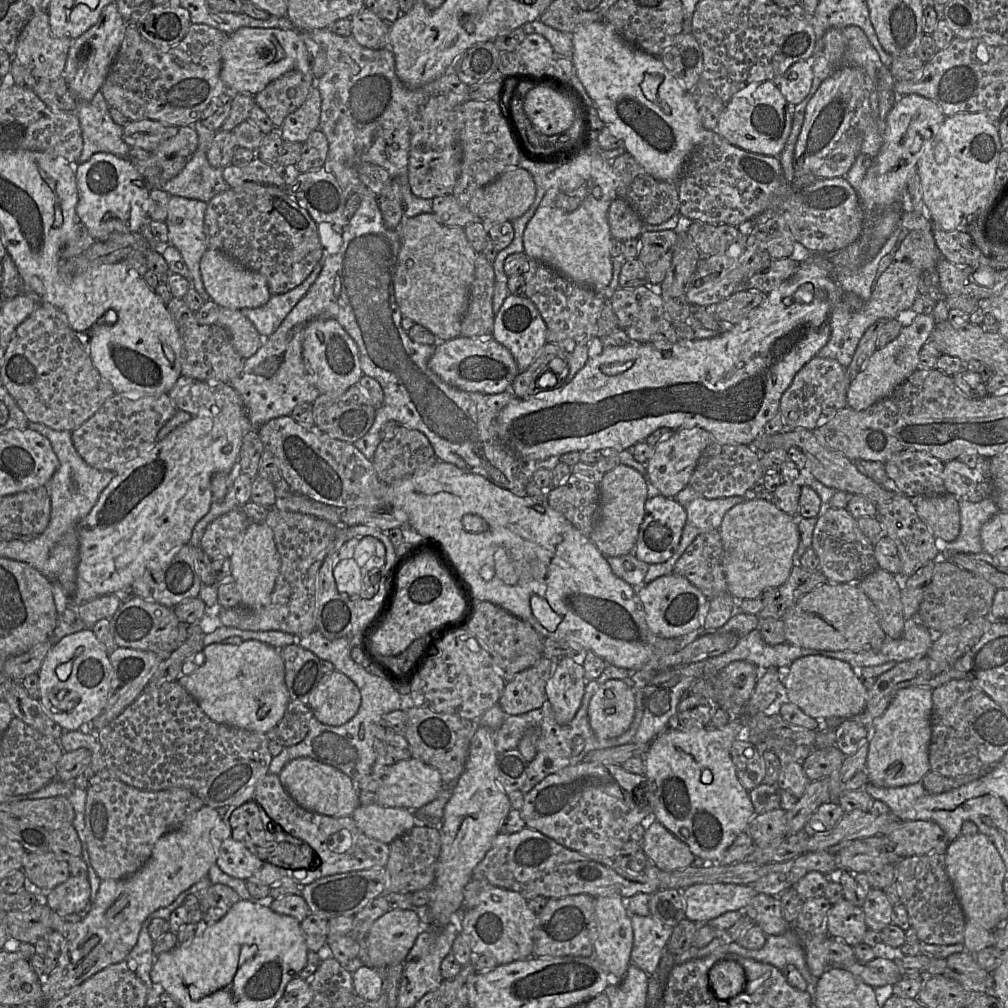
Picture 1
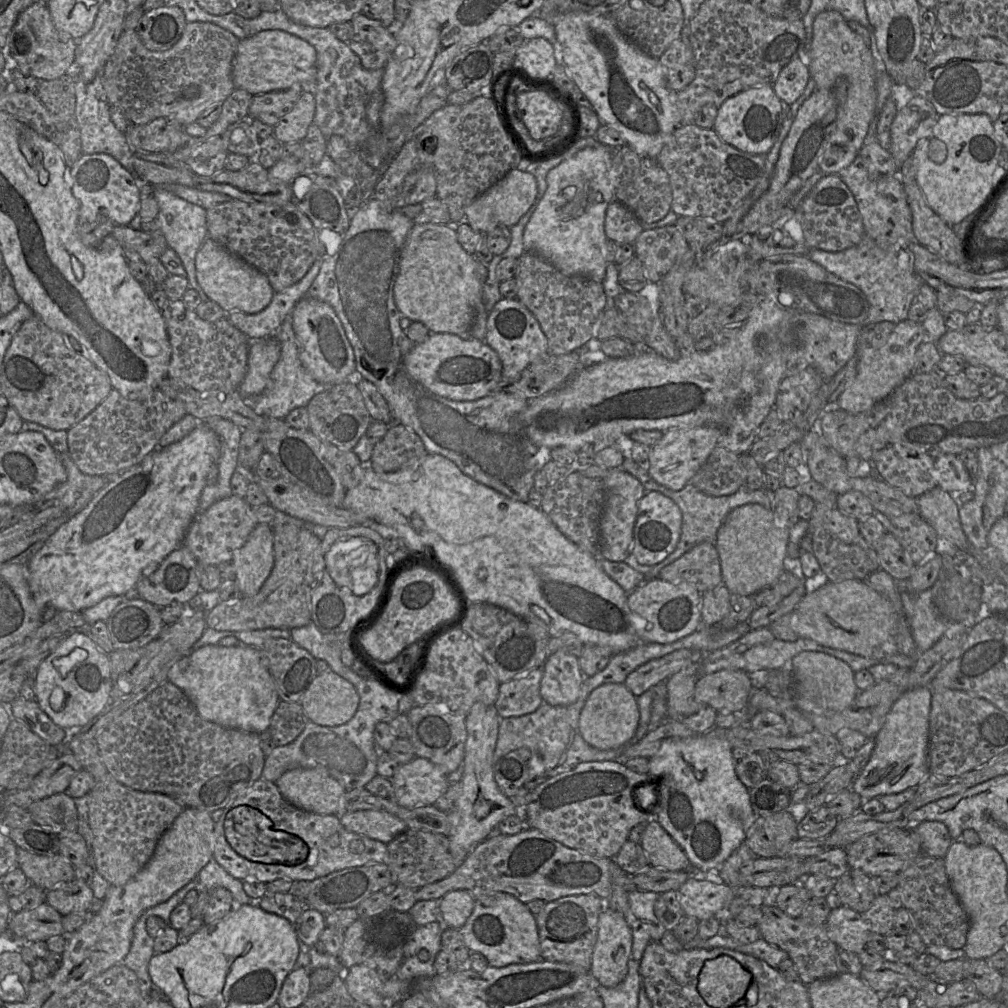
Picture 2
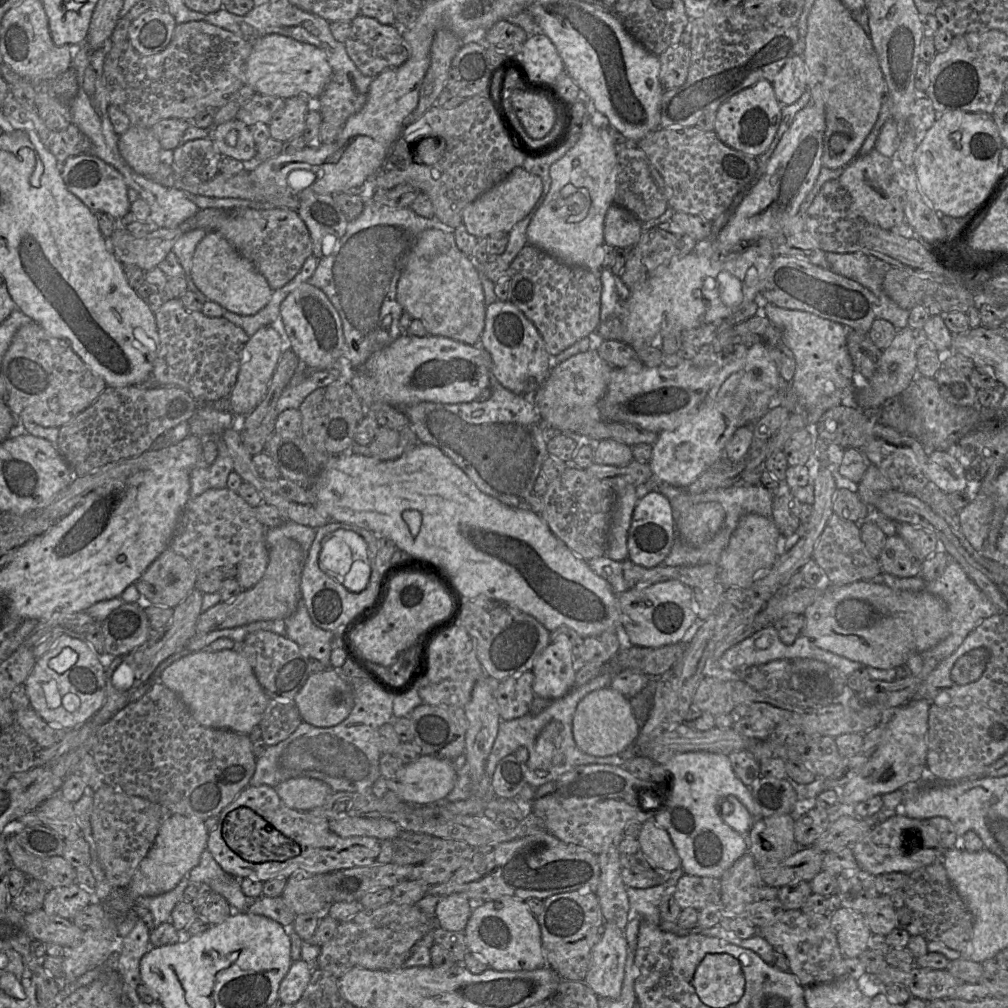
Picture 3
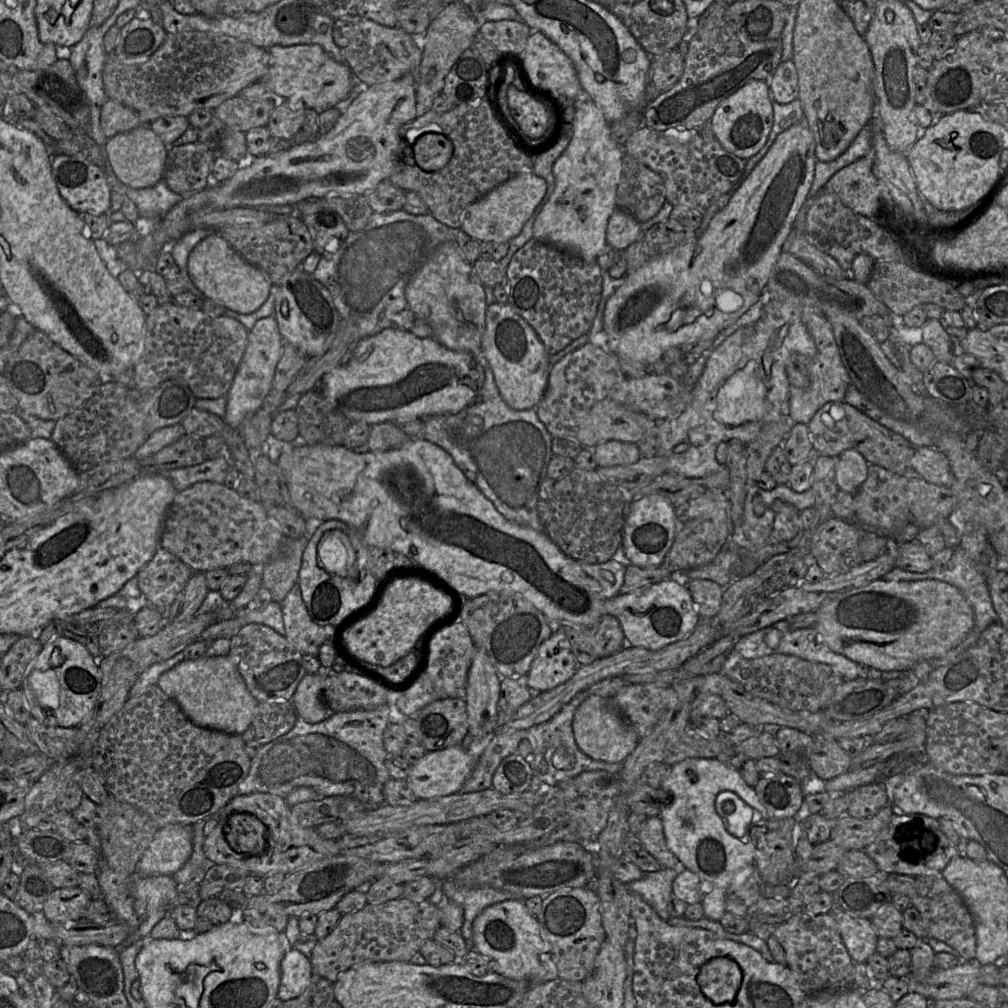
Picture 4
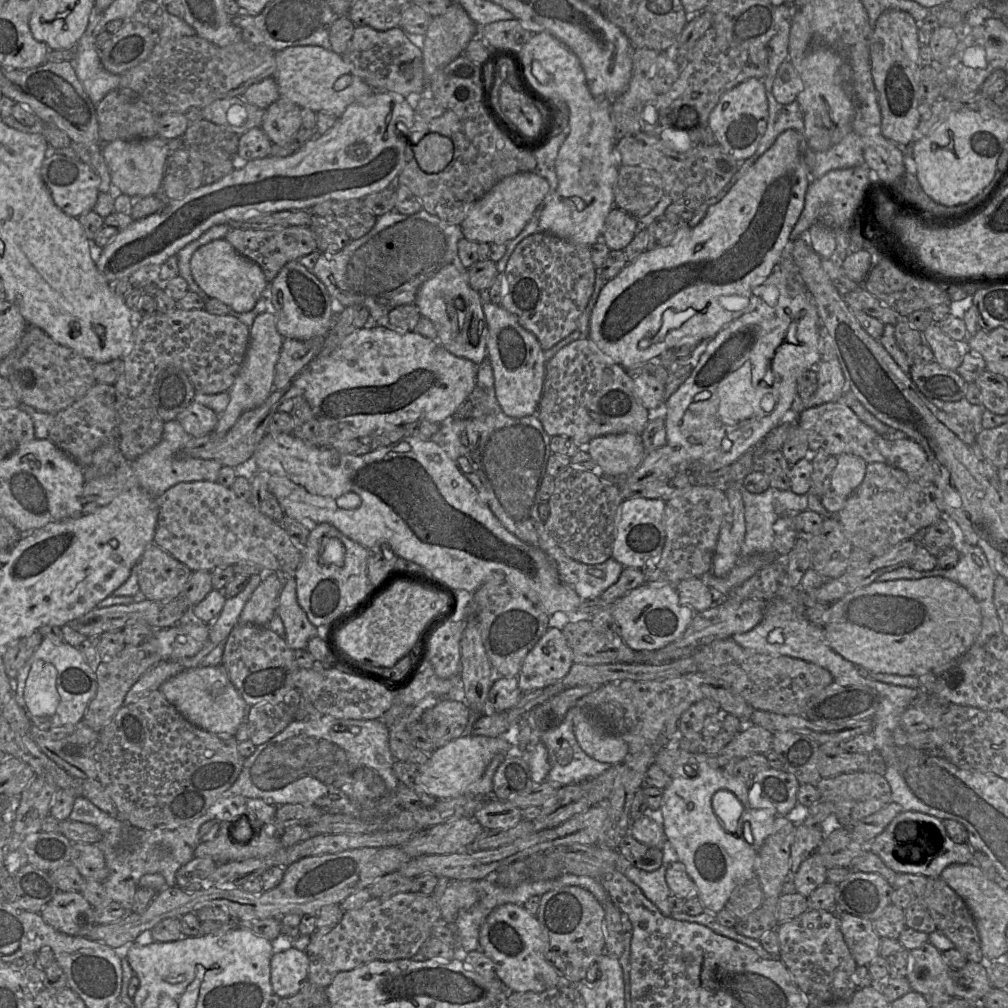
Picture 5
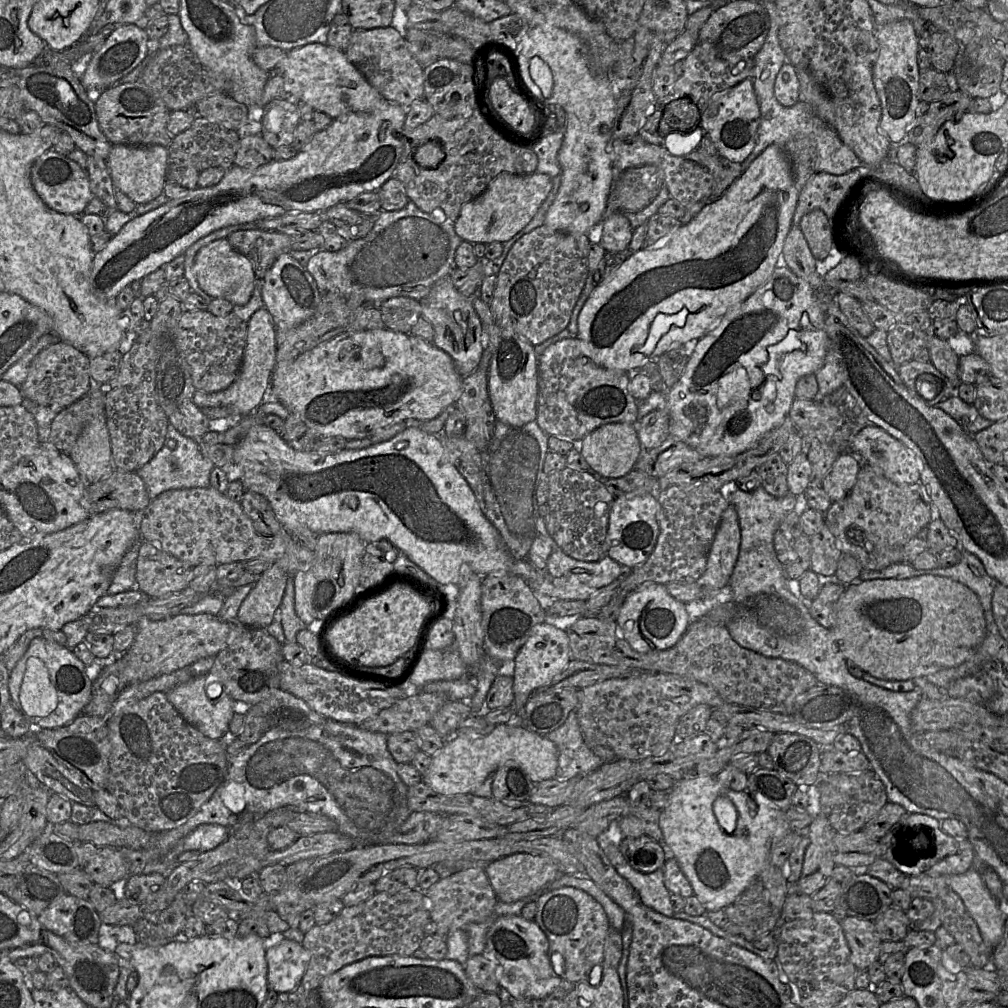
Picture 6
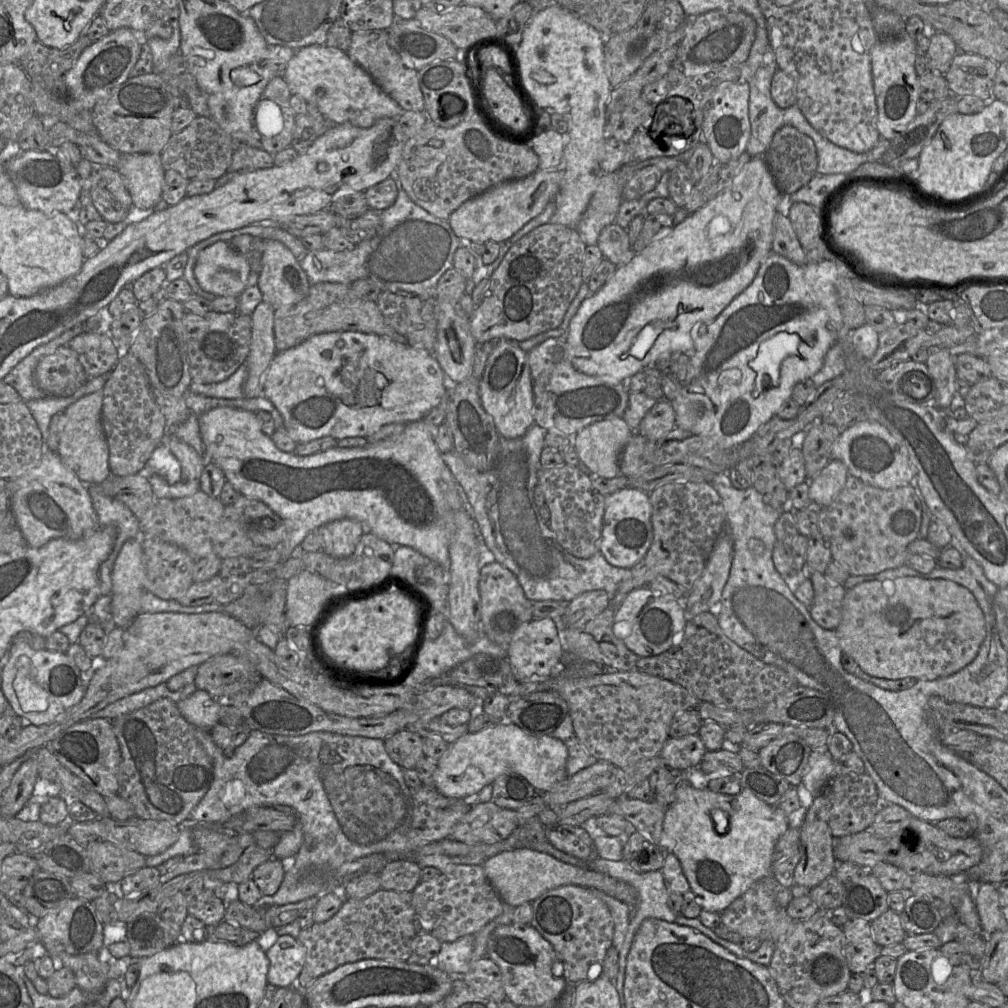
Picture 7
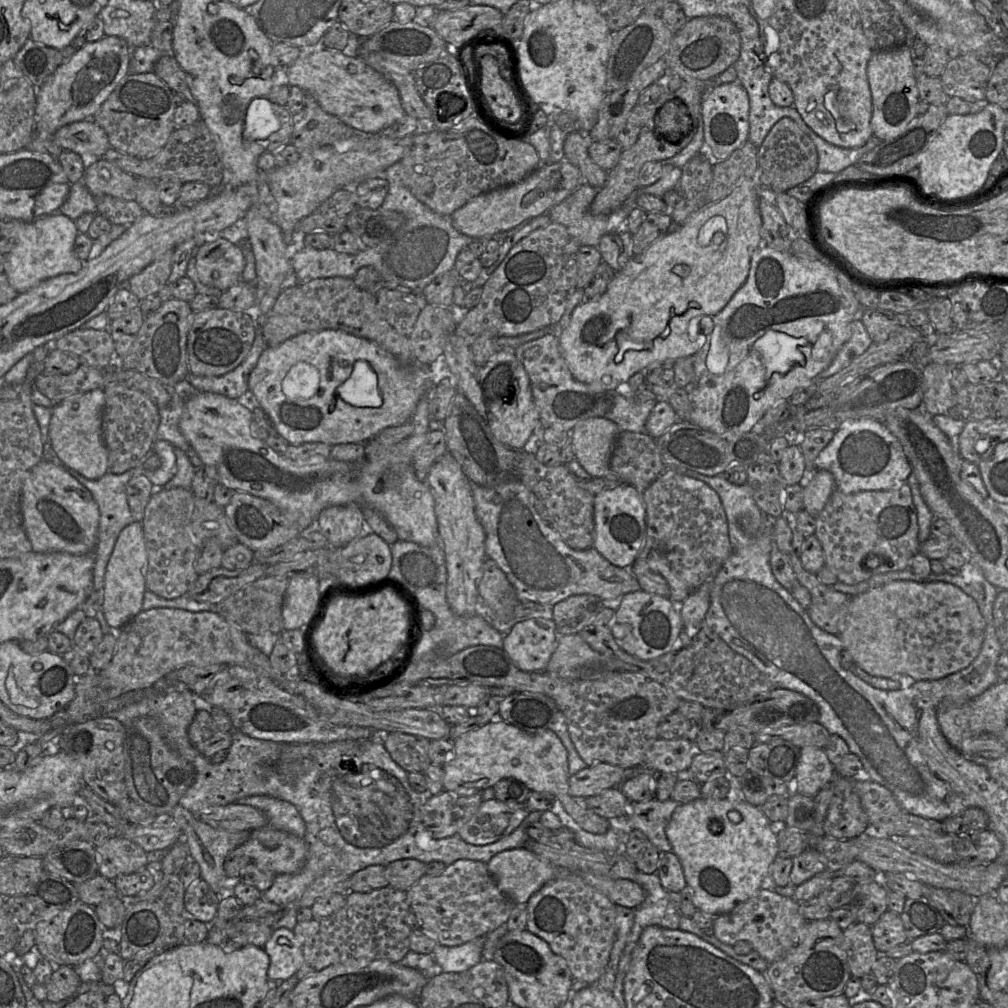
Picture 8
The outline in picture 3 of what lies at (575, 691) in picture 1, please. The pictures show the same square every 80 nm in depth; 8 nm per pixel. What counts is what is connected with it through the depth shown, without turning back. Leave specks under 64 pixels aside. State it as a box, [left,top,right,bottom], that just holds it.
[532,635,580,699]

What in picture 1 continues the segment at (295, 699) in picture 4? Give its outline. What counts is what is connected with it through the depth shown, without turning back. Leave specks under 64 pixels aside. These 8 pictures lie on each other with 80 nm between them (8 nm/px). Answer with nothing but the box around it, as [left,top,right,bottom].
[308,672,361,726]

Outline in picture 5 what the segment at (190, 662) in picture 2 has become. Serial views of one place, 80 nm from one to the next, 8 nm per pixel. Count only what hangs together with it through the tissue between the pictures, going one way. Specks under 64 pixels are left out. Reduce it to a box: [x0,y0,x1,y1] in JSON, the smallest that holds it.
[159,664,250,736]

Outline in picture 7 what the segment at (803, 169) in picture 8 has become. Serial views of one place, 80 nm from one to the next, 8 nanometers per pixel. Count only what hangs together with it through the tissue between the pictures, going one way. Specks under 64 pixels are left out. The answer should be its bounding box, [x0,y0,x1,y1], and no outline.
[762,126,817,195]

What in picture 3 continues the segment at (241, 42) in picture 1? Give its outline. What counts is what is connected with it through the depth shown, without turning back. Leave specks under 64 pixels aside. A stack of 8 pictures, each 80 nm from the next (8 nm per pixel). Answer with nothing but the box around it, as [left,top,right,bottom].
[244,34,332,99]

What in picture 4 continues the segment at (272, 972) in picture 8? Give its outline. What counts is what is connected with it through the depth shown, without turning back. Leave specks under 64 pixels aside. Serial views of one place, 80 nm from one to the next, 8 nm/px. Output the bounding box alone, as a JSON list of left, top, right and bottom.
[277,948,312,1002]

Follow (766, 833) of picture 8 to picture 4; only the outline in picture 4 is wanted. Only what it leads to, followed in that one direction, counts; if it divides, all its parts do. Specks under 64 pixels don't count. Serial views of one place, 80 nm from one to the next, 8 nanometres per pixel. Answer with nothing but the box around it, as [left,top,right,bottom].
[659,758,771,921]

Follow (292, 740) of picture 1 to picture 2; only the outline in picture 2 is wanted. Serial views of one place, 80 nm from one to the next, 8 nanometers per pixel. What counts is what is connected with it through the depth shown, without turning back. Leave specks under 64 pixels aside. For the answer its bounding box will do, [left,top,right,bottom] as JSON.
[270,700,310,746]

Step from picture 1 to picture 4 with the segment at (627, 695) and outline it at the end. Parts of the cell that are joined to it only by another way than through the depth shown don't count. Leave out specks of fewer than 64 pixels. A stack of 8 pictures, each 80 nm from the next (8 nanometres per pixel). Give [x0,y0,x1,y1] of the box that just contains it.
[573,695,640,763]

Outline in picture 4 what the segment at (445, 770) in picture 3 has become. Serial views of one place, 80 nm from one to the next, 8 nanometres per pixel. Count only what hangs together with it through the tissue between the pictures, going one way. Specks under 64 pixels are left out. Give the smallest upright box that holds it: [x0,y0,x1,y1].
[406,745,477,800]

